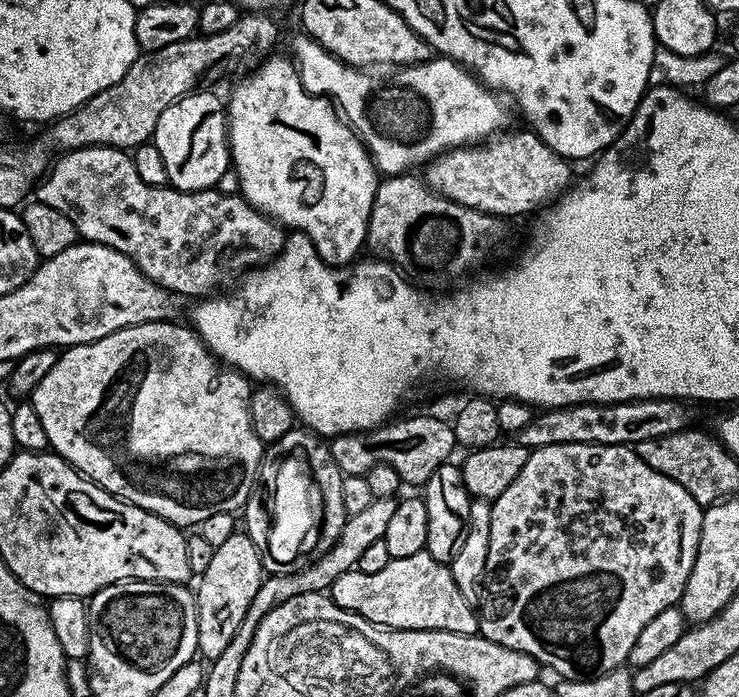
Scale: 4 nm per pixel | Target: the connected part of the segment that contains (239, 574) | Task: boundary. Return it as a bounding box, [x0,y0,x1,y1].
[195,530,266,661]

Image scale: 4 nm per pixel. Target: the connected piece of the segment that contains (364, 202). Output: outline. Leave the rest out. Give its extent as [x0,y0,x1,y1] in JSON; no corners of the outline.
[226,54,378,266]

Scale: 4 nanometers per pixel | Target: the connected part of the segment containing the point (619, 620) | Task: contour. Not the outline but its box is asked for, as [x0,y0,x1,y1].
[478,444,705,680]

